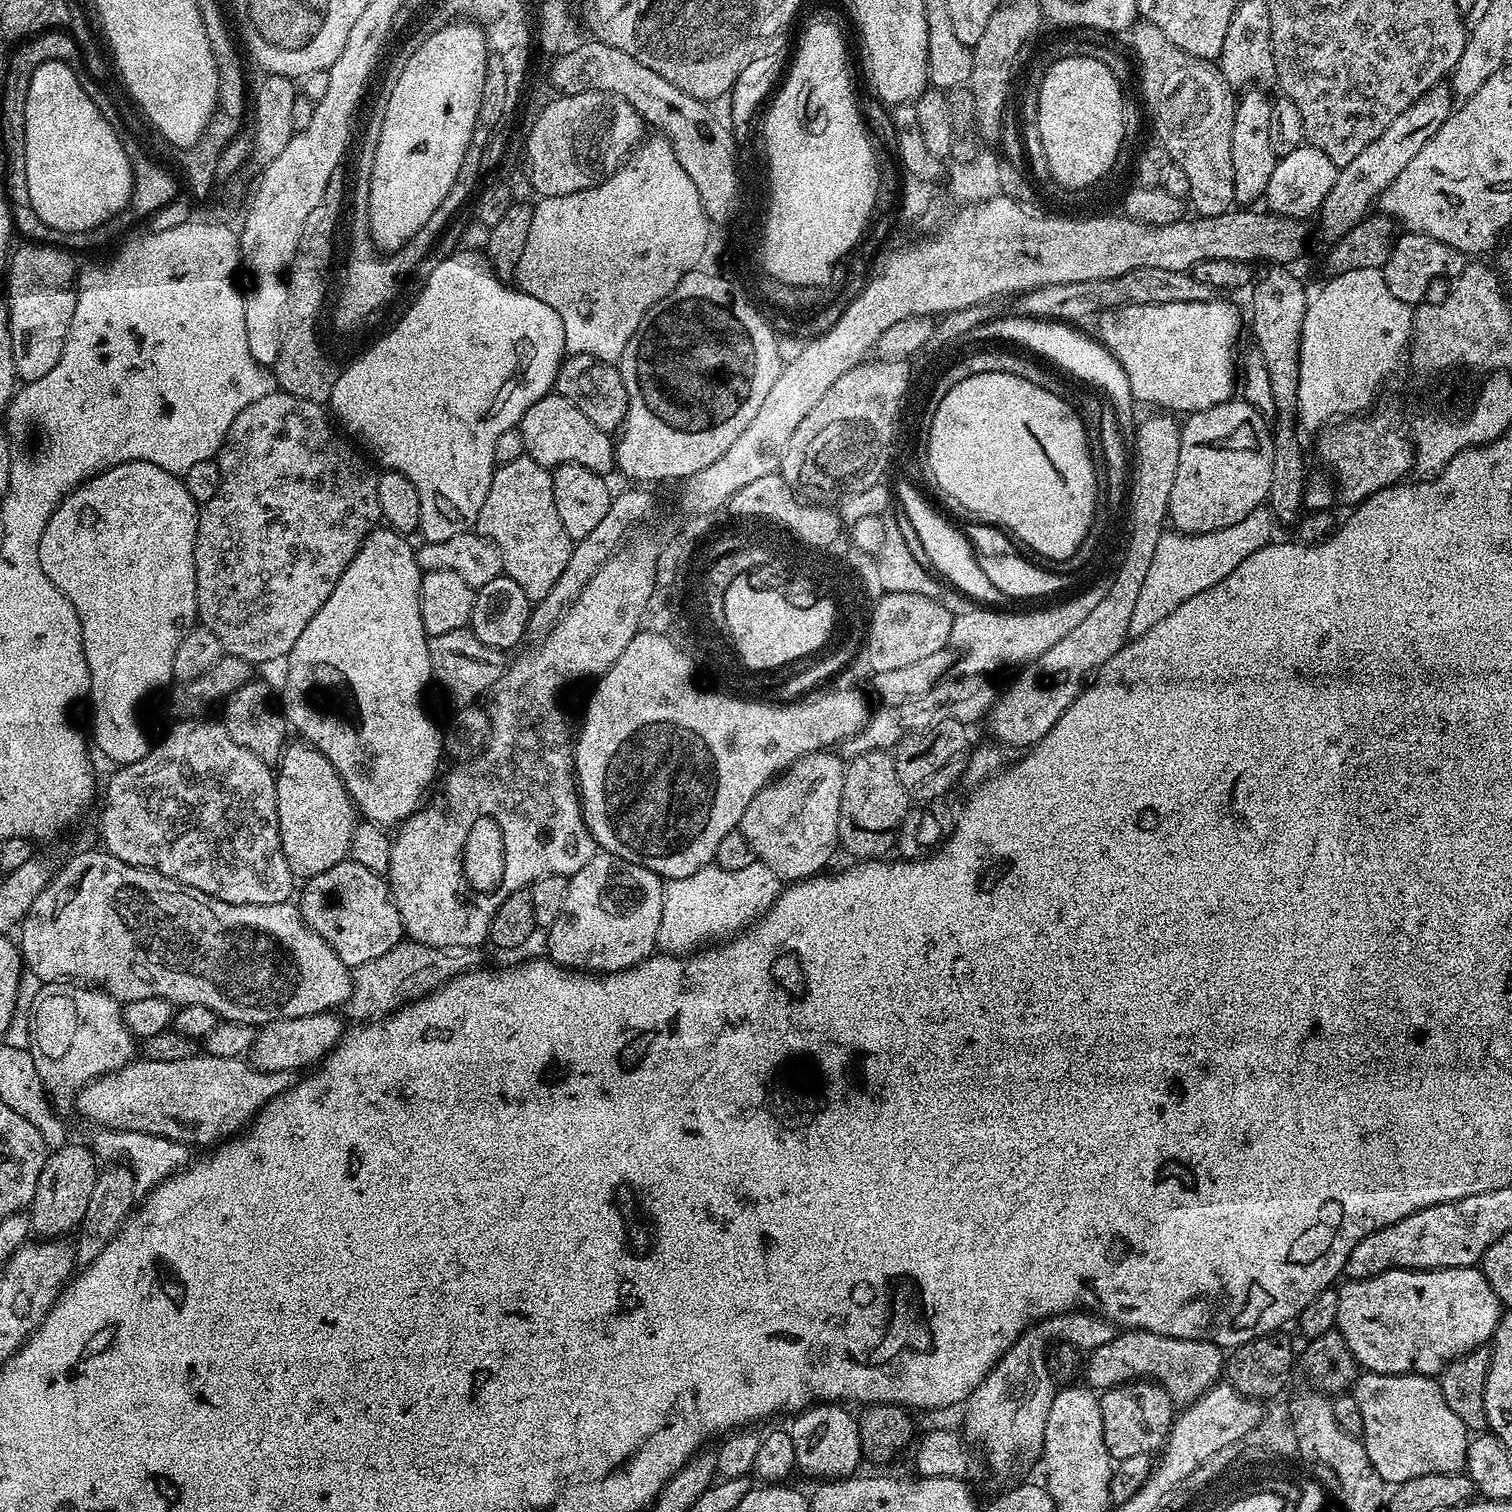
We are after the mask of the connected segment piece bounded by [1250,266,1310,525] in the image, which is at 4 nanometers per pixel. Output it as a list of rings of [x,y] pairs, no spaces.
[[[1268,266],[1265,272],[1255,277],[1251,285],[1252,292],[1252,336],[1256,339],[1258,355],[1261,362],[1266,366],[1266,374],[1270,376],[1270,394],[1272,395],[1272,407],[1274,420],[1274,431],[1272,441],[1274,442],[1274,470],[1270,474],[1270,490],[1266,501],[1273,517],[1284,524],[1295,525],[1302,515],[1304,508],[1304,452],[1300,449],[1300,436],[1296,433],[1298,429],[1298,362],[1300,361],[1300,343],[1302,342],[1302,322],[1306,318],[1306,310],[1310,293],[1304,289],[1304,284],[1291,271],[1288,266]]]

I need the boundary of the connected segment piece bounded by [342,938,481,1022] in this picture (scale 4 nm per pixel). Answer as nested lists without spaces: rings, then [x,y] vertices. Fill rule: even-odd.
[[[401,939],[382,958],[366,962],[351,973],[352,993],[342,1005],[342,1012],[349,1021],[371,1022],[413,1000],[427,996],[454,976],[477,967],[481,953],[474,948],[435,948],[417,940]]]

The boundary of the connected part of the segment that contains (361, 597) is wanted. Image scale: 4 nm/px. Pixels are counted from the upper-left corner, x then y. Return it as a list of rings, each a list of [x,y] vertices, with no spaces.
[[[377,526],[364,539],[358,554],[352,559],[350,566],[346,566],[342,578],[338,578],[330,598],[326,598],[322,610],[318,610],[318,614],[314,614],[314,618],[306,622],[306,630],[302,630],[298,642],[294,642],[294,646],[288,651],[286,657],[288,673],[284,676],[284,704],[282,700],[282,711],[289,729],[295,735],[297,732],[300,735],[297,737],[301,741],[314,745],[334,766],[334,770],[338,770],[352,803],[356,806],[357,813],[363,819],[373,820],[375,824],[385,826],[403,824],[417,808],[421,807],[420,795],[424,791],[427,793],[433,787],[431,786],[432,779],[435,778],[436,771],[440,768],[440,752],[442,756],[442,732],[440,736],[439,726],[432,721],[431,714],[424,709],[424,691],[427,690],[432,680],[430,650],[428,649],[429,635],[422,626],[422,614],[418,606],[422,573],[416,561],[416,548],[408,545],[408,540],[407,535],[395,532],[393,528],[387,526]]]

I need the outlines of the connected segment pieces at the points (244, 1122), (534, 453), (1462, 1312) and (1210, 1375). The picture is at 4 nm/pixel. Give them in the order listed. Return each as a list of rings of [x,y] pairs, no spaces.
[[[201,1054],[196,1057],[186,1058],[184,1061],[154,1061],[145,1058],[133,1059],[131,1064],[118,1069],[117,1072],[108,1072],[98,1080],[92,1080],[86,1085],[75,1098],[74,1108],[78,1113],[81,1112],[90,1123],[96,1124],[100,1128],[110,1128],[118,1132],[141,1132],[142,1134],[154,1134],[167,1140],[173,1140],[179,1144],[195,1146],[195,1144],[215,1145],[221,1138],[231,1138],[237,1134],[243,1133],[248,1125],[256,1119],[265,1106],[272,1101],[275,1096],[281,1096],[290,1086],[290,1076],[286,1072],[264,1072],[261,1068],[253,1066],[247,1059],[235,1056],[234,1058],[218,1058]]]
[[[549,394],[534,402],[534,406],[526,410],[518,427],[526,455],[543,468],[551,470],[563,464],[577,464],[601,474],[608,474],[616,468],[613,437],[598,430],[598,426],[594,426],[594,422],[590,422],[590,418],[586,418],[574,402],[566,402],[566,398]]]
[[[1476,1266],[1431,1270],[1395,1268],[1374,1278],[1348,1280],[1339,1285],[1338,1291],[1336,1328],[1346,1346],[1361,1369],[1387,1376],[1415,1374],[1435,1377],[1450,1361],[1465,1356],[1475,1348],[1485,1347],[1500,1325],[1502,1315],[1500,1299],[1494,1290],[1490,1290],[1490,1282],[1486,1282],[1484,1273]]]
[[[1129,1328],[1117,1331],[1110,1343],[1093,1348],[1087,1353],[1086,1363],[1082,1368],[1082,1380],[1084,1376],[1083,1383],[1093,1390],[1107,1390],[1117,1384],[1130,1384],[1134,1380],[1147,1378],[1163,1386],[1166,1394],[1170,1394],[1173,1405],[1187,1406],[1193,1404],[1202,1394],[1206,1394],[1206,1390],[1221,1383],[1225,1372],[1226,1352],[1218,1344],[1211,1344],[1205,1340],[1170,1338],[1162,1334],[1144,1332],[1141,1328]]]

